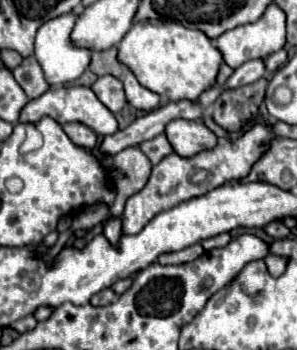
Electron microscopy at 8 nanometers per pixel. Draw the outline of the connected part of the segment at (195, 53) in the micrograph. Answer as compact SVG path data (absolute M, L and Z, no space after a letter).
M178 22L134 24L118 46L118 60L134 72L144 88L158 92L162 100L172 102L198 102L200 94L216 84L220 64L224 62L220 50L202 30L192 30Z

